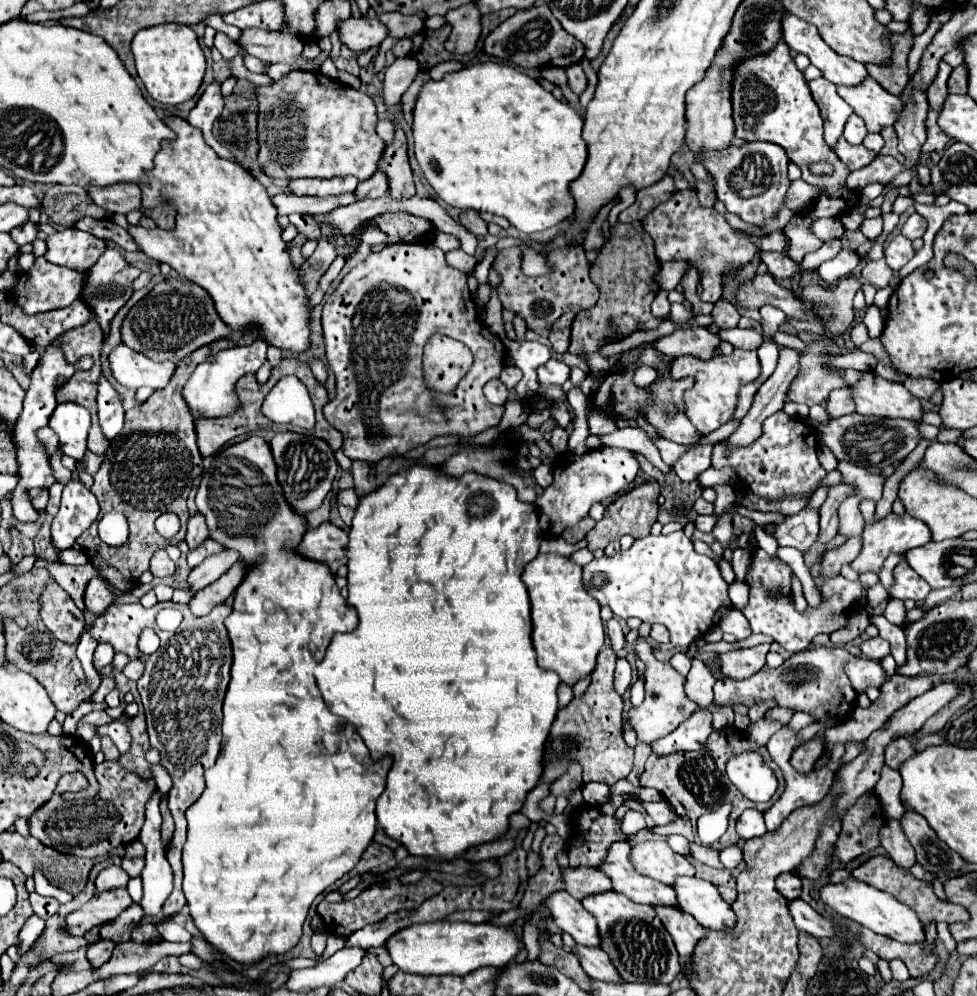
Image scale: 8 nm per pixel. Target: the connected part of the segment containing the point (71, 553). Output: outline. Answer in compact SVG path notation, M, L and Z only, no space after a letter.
M68 549L58 555L58 562L71 565L85 565L88 556L81 550Z

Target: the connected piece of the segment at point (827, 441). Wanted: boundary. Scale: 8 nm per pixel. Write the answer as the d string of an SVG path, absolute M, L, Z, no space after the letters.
M845 414L841 418L831 420L829 424L821 426L819 432L819 442L825 444L837 460L851 462L855 466L867 468L875 474L883 474L887 468L889 472L901 464L901 460L921 442L921 432L919 432L921 422L913 420L903 420L903 418L881 418L881 416L863 416L863 414Z

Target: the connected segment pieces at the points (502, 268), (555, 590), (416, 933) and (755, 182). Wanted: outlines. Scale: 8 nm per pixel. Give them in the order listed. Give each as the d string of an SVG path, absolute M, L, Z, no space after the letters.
M569 246L569 248L559 248L549 254L549 262L553 266L551 274L529 278L521 272L519 260L515 260L515 248L501 250L495 260L493 260L493 270L499 272L501 284L497 286L499 300L503 308L509 312L521 316L527 324L527 328L535 330L541 336L547 336L553 322L565 314L565 312L579 312L595 306L599 300L599 290L589 278L589 262L585 260L583 246Z
M537 554L537 558L525 566L521 578L531 598L531 640L537 652L537 664L555 670L561 682L575 686L579 680L591 676L595 658L605 642L599 602L585 592L581 584L581 566L557 554Z
M431 922L415 924L403 932L395 932L385 944L391 960L401 972L411 972L419 976L441 976L441 974L469 974L481 966L503 968L515 960L521 942L515 938L511 928L499 928L489 922L469 924L469 922Z
M747 142L743 146L731 146L719 154L701 154L697 158L705 164L705 168L715 176L715 192L717 198L725 204L725 208L737 216L741 216L749 224L765 224L771 218L777 218L781 208L785 206L789 176L787 176L787 152L779 148L779 144L771 142Z

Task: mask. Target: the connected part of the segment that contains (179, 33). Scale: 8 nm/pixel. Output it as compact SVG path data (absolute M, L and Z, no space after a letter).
M159 24L143 28L131 42L135 68L151 98L161 104L181 104L193 98L205 74L205 56L197 34L185 24Z

